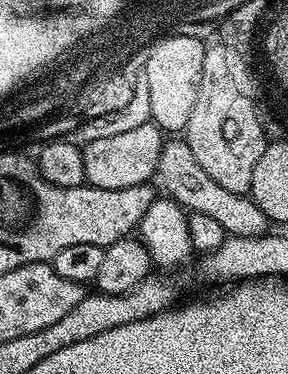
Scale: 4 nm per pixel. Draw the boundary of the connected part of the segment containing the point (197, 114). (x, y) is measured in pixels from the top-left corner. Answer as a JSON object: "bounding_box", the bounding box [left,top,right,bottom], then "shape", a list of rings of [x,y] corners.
{"bounding_box":[185,41,269,194],"shape":[[[220,41],[207,45],[197,103],[193,103],[193,115],[189,115],[185,140],[189,151],[197,155],[197,163],[201,163],[201,168],[221,183],[221,187],[234,193],[250,194],[253,170],[269,141],[263,138],[264,122],[252,112],[247,96],[240,92],[240,69],[244,64],[244,57]]]}

